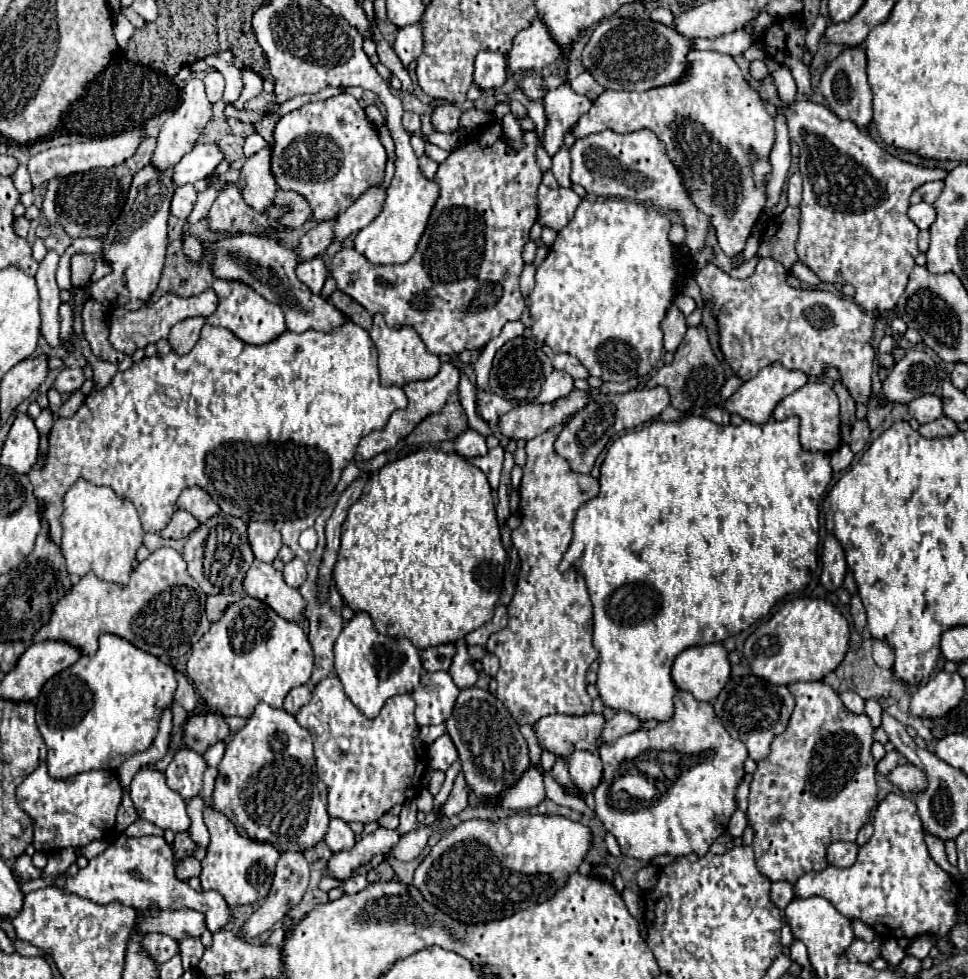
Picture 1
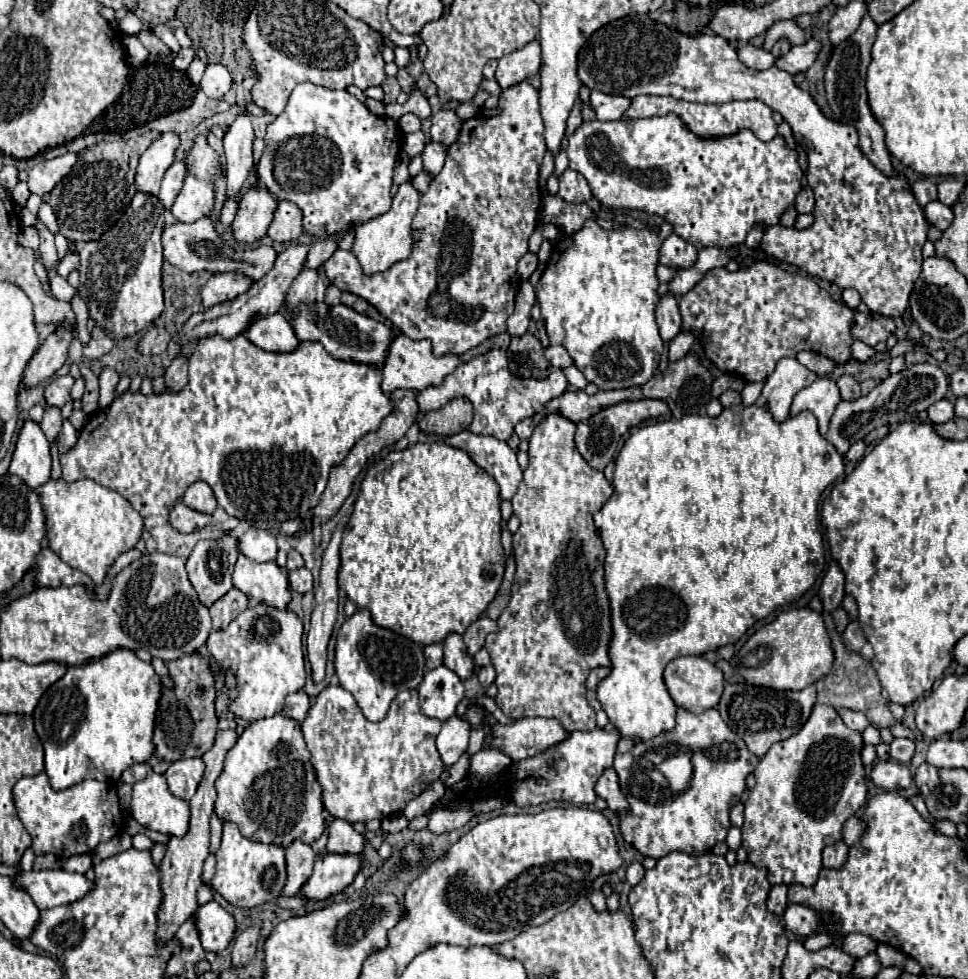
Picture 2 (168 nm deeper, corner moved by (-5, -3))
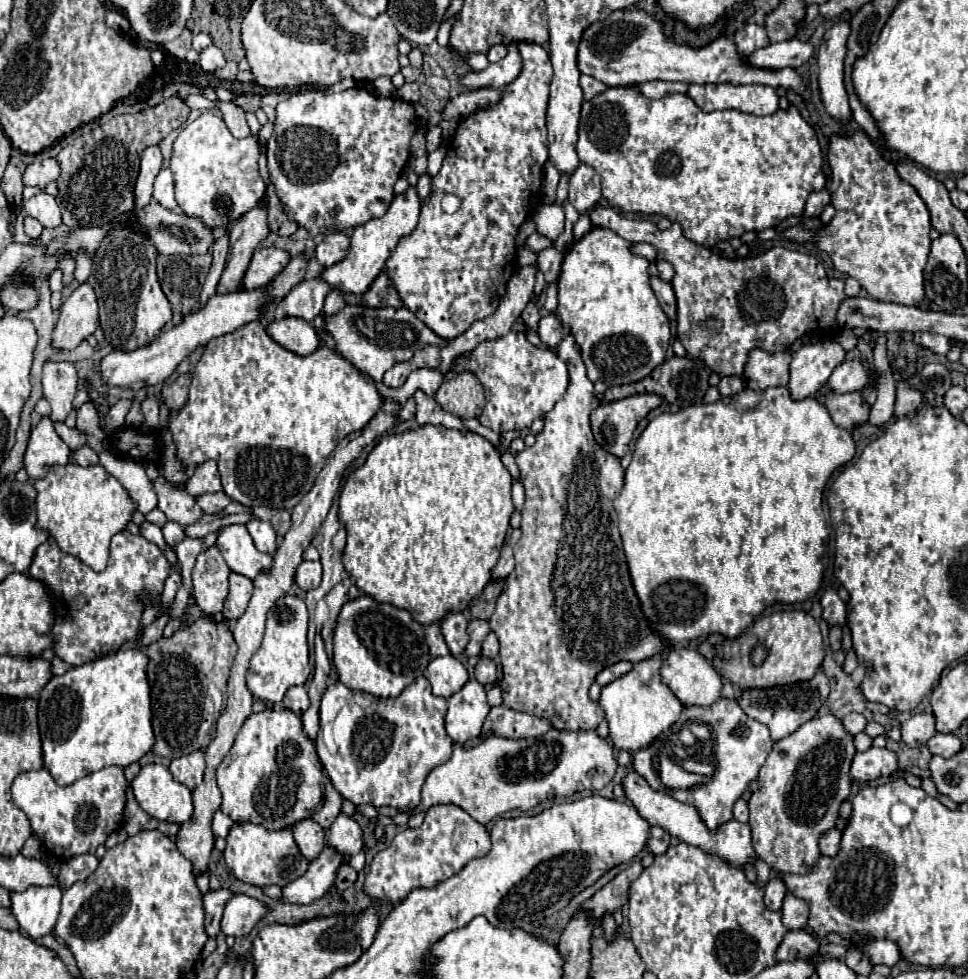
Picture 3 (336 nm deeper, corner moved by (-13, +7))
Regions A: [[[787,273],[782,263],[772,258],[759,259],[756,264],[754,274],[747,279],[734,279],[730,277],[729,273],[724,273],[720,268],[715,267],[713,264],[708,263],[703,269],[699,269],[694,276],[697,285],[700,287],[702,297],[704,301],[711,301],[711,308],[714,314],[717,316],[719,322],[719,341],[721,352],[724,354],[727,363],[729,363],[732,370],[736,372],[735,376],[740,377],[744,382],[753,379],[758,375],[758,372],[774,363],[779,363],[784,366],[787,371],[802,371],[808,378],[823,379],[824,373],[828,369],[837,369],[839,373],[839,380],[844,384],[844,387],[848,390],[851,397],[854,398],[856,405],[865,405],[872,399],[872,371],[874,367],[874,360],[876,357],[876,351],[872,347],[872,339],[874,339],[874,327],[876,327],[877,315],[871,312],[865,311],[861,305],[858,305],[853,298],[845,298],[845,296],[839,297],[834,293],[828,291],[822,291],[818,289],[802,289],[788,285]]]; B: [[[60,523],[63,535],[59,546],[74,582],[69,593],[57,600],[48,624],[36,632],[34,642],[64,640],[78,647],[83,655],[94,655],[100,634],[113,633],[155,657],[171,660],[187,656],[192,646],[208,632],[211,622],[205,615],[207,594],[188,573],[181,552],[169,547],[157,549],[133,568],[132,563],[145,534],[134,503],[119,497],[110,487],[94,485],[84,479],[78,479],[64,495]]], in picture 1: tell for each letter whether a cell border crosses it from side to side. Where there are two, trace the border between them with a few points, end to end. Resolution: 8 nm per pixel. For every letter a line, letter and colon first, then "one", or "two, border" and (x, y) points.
A: one
B: two, border (133, 568), (126, 585), (104, 580), (91, 571), (74, 580)

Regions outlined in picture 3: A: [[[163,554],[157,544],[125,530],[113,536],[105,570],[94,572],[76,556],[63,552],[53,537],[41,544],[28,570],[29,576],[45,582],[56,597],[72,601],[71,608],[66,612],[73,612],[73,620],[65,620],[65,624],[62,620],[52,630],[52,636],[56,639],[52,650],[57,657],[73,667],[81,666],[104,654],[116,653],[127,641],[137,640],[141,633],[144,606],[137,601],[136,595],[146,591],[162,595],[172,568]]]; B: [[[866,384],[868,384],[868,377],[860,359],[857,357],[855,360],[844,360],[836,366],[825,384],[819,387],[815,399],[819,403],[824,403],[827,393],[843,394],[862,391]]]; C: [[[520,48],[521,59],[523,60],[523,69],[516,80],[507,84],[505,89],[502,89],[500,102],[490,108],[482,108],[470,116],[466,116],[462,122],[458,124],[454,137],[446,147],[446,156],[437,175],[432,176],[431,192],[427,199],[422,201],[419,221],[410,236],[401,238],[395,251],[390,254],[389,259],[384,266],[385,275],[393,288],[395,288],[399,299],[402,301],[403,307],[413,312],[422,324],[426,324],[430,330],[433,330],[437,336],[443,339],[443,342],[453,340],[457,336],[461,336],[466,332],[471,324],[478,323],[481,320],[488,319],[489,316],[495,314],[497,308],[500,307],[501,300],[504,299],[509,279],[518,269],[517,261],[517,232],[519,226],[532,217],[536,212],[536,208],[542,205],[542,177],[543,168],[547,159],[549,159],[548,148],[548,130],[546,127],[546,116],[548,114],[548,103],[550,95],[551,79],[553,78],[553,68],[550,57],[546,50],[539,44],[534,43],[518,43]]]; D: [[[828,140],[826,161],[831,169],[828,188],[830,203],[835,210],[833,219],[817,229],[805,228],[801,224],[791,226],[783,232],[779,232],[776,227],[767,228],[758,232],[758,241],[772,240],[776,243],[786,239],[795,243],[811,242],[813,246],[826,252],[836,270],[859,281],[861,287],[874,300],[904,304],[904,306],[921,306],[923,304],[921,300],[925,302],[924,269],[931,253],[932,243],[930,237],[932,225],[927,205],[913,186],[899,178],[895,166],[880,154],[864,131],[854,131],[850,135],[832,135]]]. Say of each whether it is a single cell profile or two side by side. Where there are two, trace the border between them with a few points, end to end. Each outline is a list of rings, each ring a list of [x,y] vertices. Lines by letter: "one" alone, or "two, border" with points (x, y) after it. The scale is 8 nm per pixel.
A: one
B: one
C: one
D: one

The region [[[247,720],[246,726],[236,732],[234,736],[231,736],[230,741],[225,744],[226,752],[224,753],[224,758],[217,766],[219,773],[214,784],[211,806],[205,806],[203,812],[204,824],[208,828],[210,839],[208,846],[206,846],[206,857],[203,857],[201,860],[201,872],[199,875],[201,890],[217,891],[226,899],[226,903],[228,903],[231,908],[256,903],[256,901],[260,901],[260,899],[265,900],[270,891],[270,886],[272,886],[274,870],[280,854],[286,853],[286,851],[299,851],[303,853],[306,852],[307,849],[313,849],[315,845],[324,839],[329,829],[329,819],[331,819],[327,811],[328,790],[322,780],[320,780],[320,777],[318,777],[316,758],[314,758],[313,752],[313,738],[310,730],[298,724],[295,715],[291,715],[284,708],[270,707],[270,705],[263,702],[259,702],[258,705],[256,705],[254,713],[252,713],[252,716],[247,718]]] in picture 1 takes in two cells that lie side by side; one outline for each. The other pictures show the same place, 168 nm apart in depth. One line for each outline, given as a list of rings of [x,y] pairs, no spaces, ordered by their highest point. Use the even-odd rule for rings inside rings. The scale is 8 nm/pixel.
[[[259,702],[252,716],[225,744],[224,758],[217,766],[218,777],[214,784],[211,806],[224,813],[243,836],[271,843],[278,853],[306,852],[322,842],[329,829],[328,790],[318,777],[313,738],[310,730],[298,724],[295,715],[284,708],[270,707]]]
[[[205,806],[203,820],[210,839],[206,846],[206,857],[201,860],[201,890],[217,891],[231,908],[256,903],[260,899],[265,900],[272,886],[274,870],[281,853],[278,853],[271,843],[243,836],[224,813],[212,806]]]

